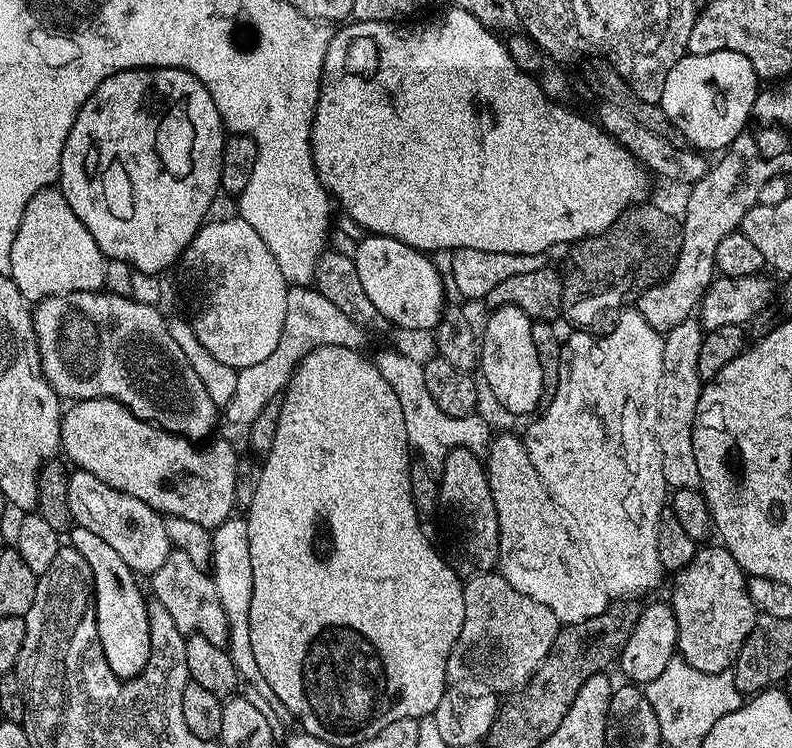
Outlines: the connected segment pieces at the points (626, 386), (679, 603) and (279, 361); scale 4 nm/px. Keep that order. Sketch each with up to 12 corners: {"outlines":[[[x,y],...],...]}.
{"outlines":[[[576,330],[522,439],[605,592],[666,576],[664,336]],[[697,547],[670,603],[679,659],[724,674],[754,630],[749,577]],[[291,285],[277,349],[237,371],[227,420],[252,424],[322,345],[368,336],[325,295]]]}

